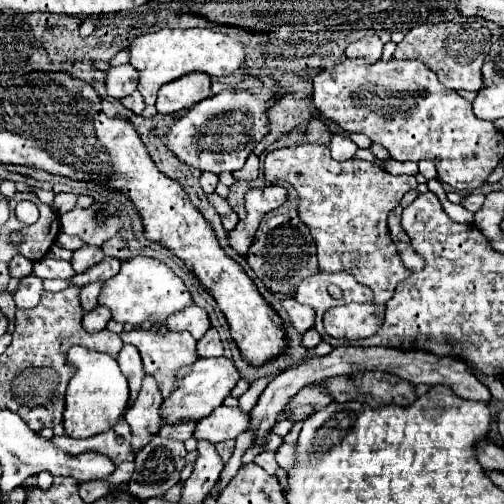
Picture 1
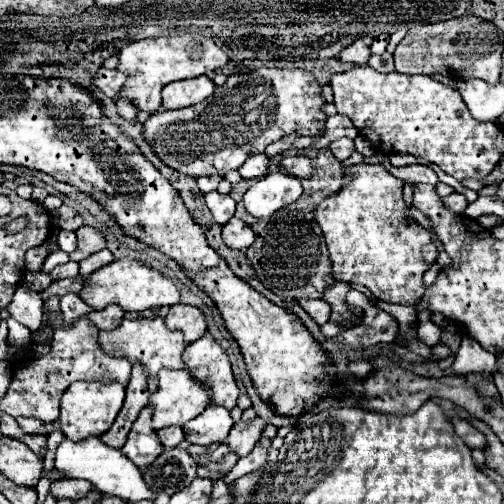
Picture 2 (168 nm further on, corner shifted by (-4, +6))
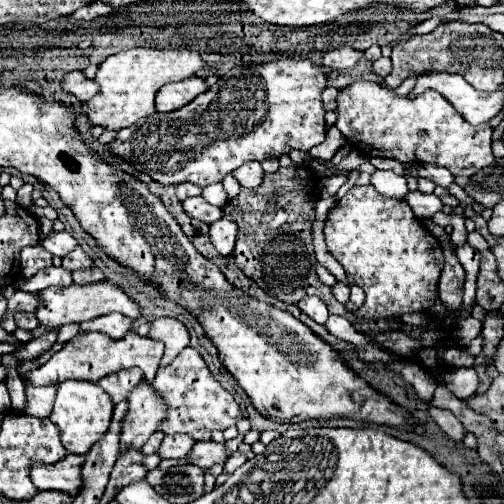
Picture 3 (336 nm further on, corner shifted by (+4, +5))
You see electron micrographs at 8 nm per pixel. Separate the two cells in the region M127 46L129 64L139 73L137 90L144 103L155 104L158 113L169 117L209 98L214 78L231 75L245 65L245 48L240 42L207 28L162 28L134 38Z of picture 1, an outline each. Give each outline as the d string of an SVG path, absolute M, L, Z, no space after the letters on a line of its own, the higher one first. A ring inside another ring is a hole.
M162 28L158 32L134 38L127 46L130 51L129 64L139 73L137 90L146 105L155 104L161 86L186 74L204 73L214 79L231 75L245 65L245 48L240 42L207 28Z
M190 73L164 84L160 87L155 102L157 112L170 117L206 100L213 95L210 91L212 80L213 78L204 73Z

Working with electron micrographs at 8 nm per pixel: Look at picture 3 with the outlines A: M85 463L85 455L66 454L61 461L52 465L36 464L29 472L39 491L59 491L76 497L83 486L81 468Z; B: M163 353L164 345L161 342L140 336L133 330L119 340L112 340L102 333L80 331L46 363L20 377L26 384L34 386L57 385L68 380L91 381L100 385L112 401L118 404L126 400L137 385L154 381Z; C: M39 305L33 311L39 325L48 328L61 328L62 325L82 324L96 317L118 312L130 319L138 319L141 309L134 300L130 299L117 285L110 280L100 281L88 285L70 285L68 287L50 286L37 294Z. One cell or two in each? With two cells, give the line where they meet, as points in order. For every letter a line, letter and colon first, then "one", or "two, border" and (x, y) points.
A: one
B: two, border (144, 381), (140, 370), (137, 367), (131, 367), (111, 372), (96, 382)
C: one

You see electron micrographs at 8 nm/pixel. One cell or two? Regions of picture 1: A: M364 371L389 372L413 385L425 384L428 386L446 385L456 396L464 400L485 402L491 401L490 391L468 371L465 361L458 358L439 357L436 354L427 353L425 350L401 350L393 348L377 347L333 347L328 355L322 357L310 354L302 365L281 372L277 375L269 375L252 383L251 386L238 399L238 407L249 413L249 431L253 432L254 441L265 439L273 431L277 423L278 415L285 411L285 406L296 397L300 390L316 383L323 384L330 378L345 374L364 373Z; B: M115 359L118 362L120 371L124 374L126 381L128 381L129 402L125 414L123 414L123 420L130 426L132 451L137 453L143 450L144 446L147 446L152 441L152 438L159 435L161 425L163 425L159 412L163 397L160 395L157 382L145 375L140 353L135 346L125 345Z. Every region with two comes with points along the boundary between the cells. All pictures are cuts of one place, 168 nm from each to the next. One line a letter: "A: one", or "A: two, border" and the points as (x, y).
A: two, border (275, 375), (258, 395), (257, 402), (249, 413)
B: two, border (146, 376), (140, 384), (135, 400), (128, 407)

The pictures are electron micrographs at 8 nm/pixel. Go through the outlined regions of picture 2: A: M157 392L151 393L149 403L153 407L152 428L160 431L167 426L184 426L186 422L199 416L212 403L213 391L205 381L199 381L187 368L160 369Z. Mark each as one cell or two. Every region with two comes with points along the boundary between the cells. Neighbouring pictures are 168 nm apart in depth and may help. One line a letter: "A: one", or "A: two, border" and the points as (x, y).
A: one

